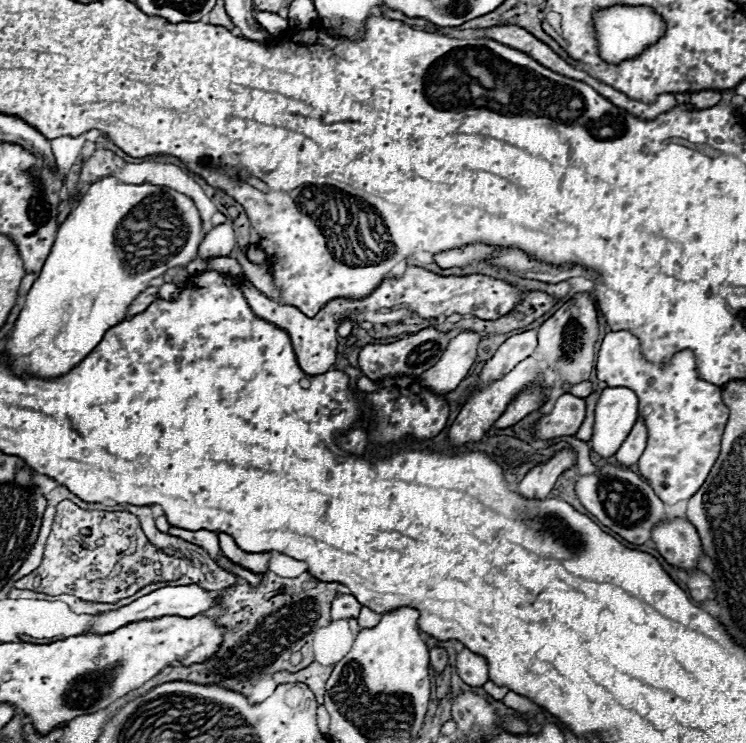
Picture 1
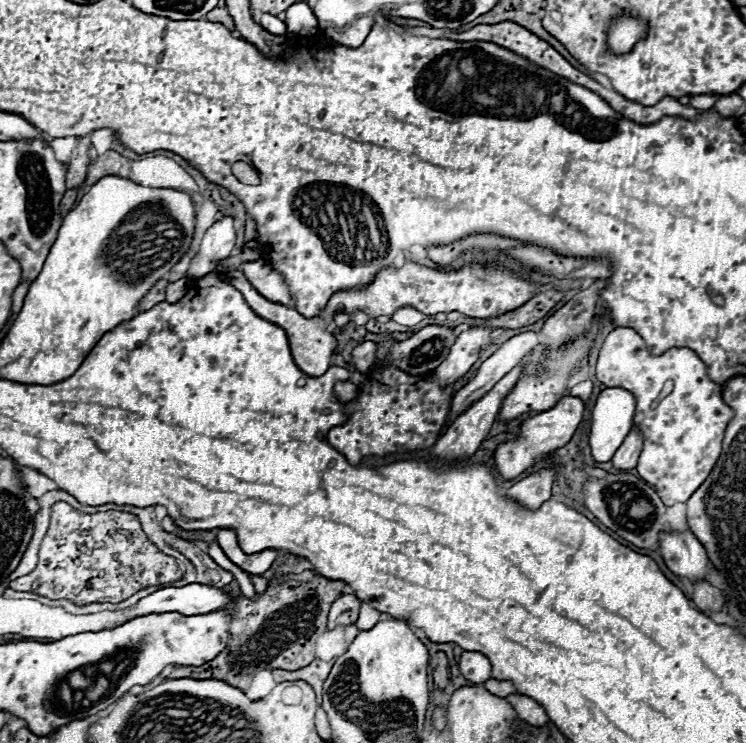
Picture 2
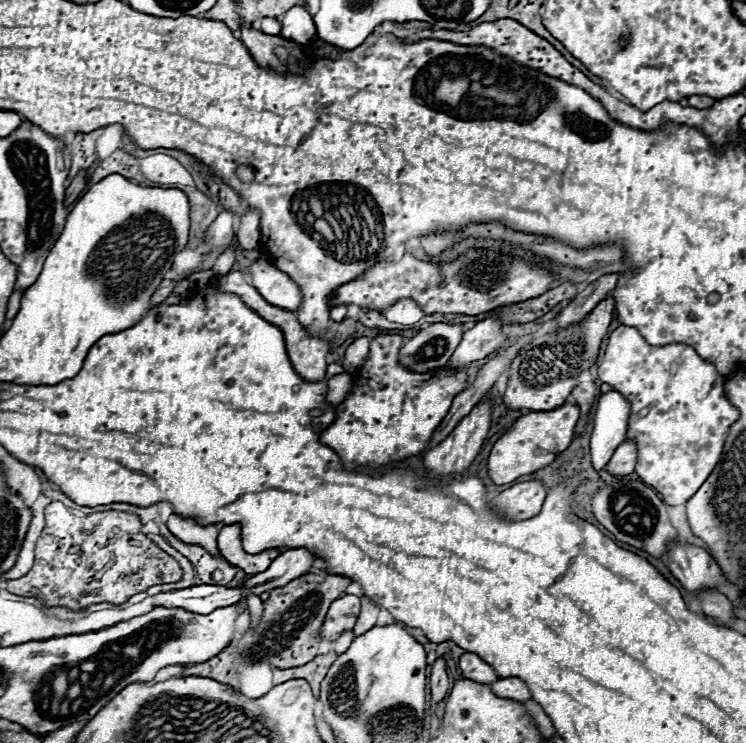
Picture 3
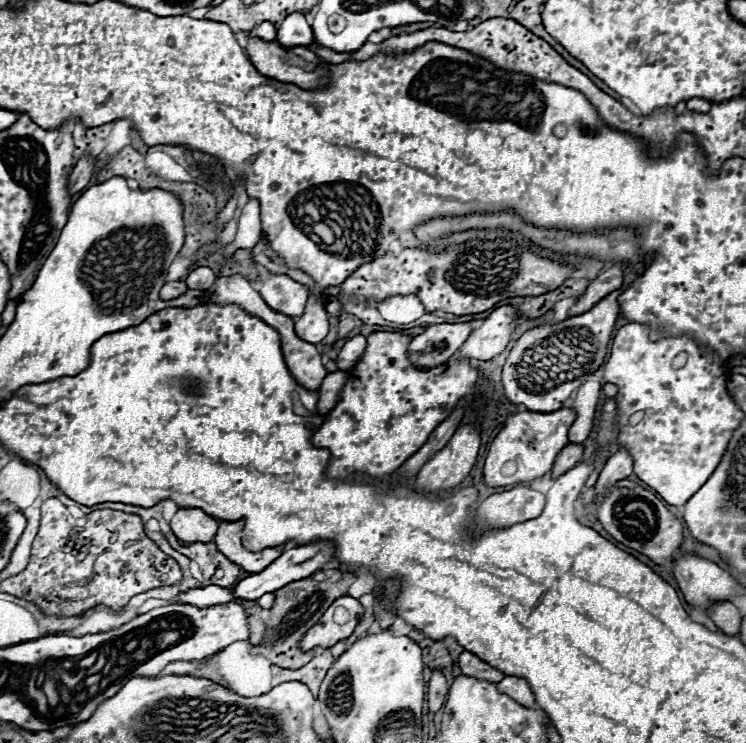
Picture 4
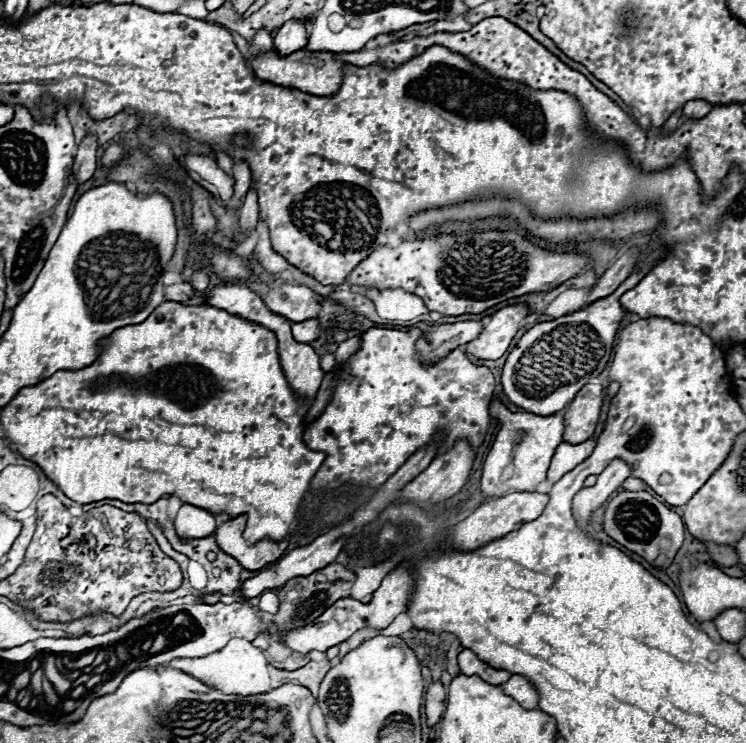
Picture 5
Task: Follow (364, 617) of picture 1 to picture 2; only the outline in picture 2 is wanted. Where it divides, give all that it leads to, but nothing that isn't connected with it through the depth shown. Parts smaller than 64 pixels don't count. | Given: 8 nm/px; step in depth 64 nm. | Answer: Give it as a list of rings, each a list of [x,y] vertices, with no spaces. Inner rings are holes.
[[[362,604],[360,618],[356,620],[356,626],[358,626],[358,630],[368,630],[368,628],[374,628],[378,620],[380,620],[380,612],[370,608],[368,604]]]

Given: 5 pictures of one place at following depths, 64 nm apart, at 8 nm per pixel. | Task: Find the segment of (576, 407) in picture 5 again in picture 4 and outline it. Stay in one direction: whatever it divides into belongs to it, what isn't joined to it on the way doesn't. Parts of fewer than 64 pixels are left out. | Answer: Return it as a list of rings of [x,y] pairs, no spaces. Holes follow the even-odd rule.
[[[584,382],[576,390],[572,400],[572,410],[576,412],[576,420],[568,432],[568,440],[572,444],[580,444],[588,438],[594,424],[594,416],[596,416],[596,406],[600,400],[600,390],[602,386],[598,382]]]

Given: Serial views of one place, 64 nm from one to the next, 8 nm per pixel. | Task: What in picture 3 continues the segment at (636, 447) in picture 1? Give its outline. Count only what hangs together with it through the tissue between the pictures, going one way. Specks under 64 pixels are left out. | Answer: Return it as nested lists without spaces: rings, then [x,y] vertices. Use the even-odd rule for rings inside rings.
[[[624,440],[616,448],[616,452],[614,452],[612,460],[608,462],[606,470],[612,476],[626,476],[626,474],[634,472],[634,466],[636,466],[636,442],[634,440]]]

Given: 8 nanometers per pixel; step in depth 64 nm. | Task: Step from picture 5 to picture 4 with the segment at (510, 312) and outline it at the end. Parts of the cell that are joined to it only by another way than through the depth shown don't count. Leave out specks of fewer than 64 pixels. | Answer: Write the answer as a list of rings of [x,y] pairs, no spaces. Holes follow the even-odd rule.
[[[502,306],[496,308],[488,318],[484,318],[482,326],[476,328],[468,340],[460,348],[460,358],[462,360],[490,360],[498,354],[504,352],[510,334],[512,334],[512,324],[516,320],[516,310],[512,306]]]

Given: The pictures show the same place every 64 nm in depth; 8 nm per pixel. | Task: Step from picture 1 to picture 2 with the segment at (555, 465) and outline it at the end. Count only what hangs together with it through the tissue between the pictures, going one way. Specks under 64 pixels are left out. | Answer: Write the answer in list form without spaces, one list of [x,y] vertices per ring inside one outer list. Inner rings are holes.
[[[542,468],[530,476],[526,476],[524,480],[520,480],[518,484],[514,484],[506,496],[514,498],[516,502],[524,504],[526,508],[540,508],[540,504],[544,504],[552,494],[552,482],[556,476],[556,468]]]

